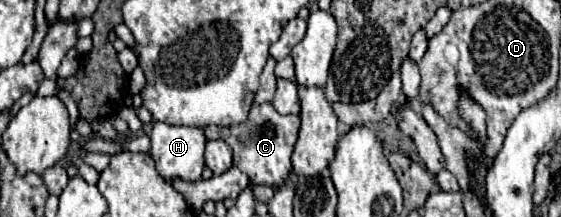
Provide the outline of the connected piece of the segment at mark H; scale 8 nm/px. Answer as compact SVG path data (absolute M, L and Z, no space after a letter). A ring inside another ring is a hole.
M154 123L154 129L150 133L150 155L156 161L156 171L164 177L180 177L184 181L198 181L204 169L204 145L206 137L204 131L198 127L176 127L168 123Z

